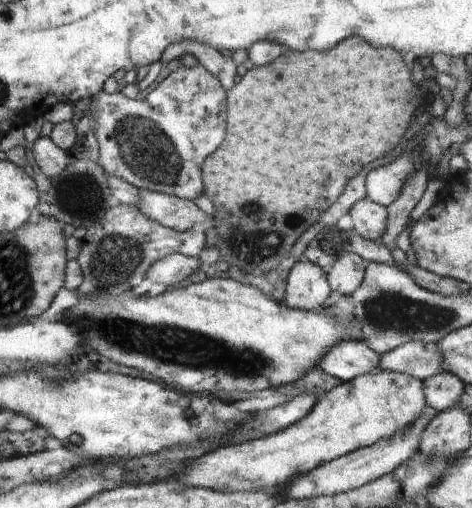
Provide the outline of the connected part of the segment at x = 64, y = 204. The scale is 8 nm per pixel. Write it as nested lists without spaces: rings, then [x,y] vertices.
[[[90,112],[78,119],[75,130],[77,133],[74,145],[66,152],[70,155],[70,163],[67,169],[58,176],[46,178],[40,172],[33,180],[39,190],[38,211],[40,216],[52,217],[60,224],[73,225],[74,228],[92,227],[96,221],[100,221],[108,211],[108,199],[112,195],[107,173],[99,162],[99,143],[95,136],[93,122],[95,115]]]

